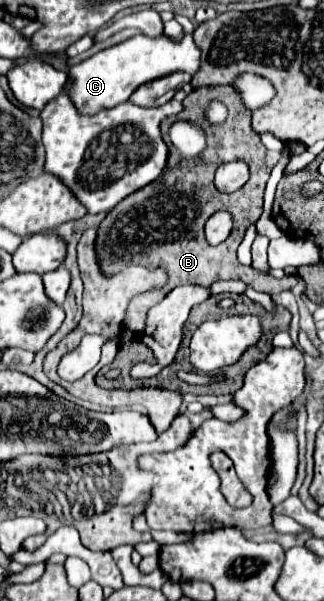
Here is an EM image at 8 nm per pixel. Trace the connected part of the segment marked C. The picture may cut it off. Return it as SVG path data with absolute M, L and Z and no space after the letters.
M135 34L129 40L105 48L95 56L71 66L71 100L79 112L95 114L103 108L127 102L141 84L155 78L163 78L173 72L187 72L193 76L199 70L199 56L201 52L195 46L191 34L183 34L181 40L173 40L165 34L159 34L155 38L147 34Z

